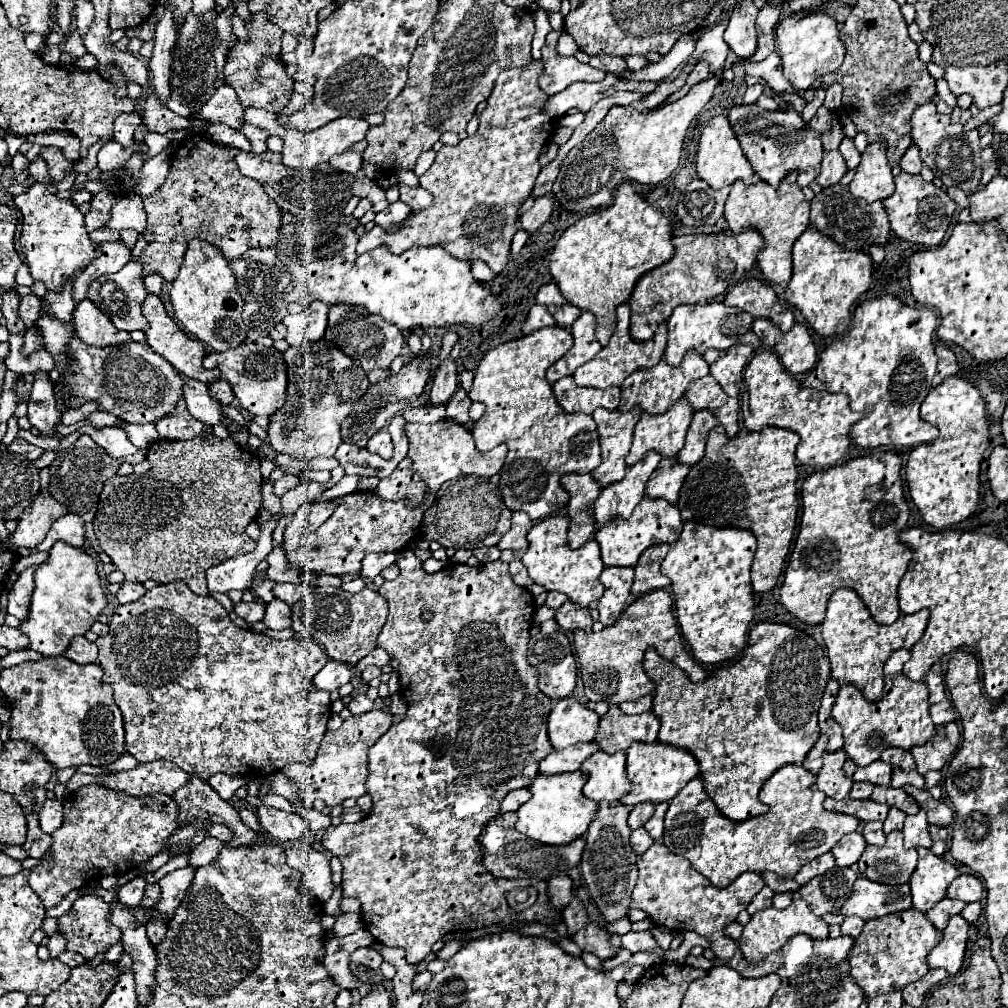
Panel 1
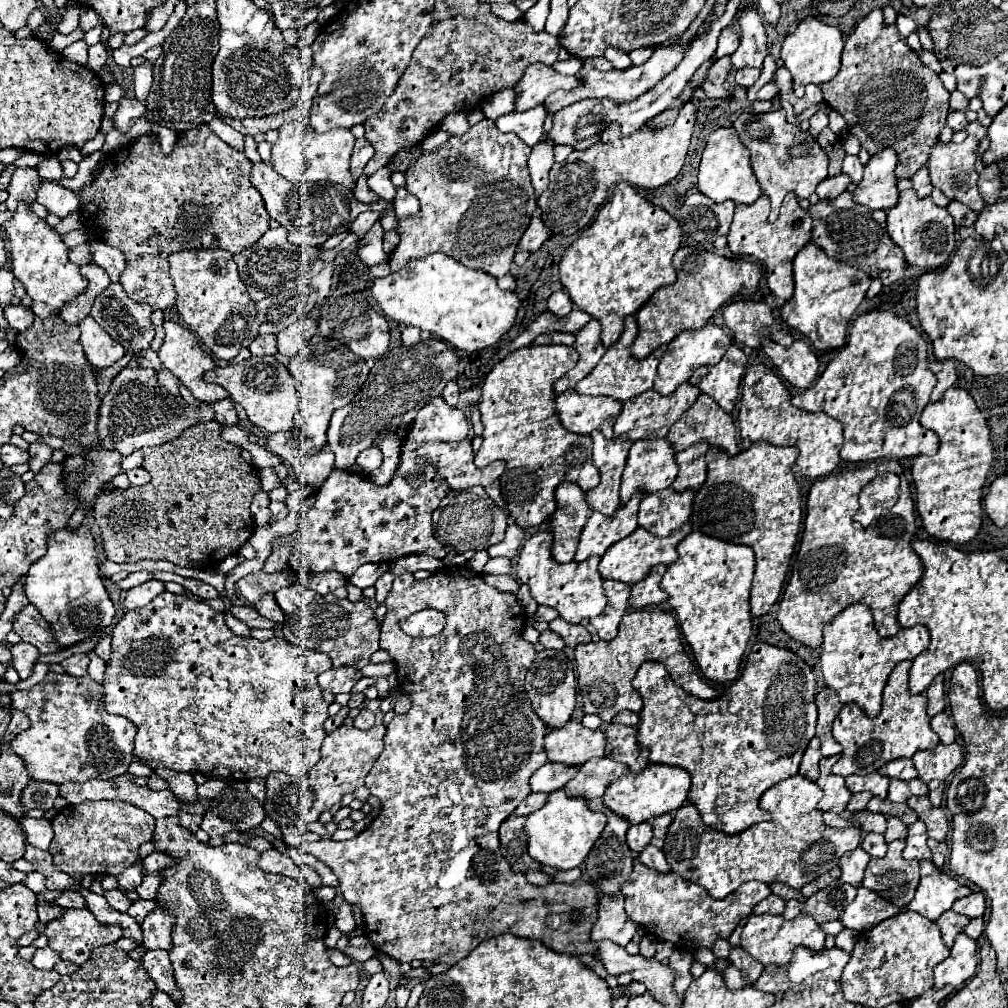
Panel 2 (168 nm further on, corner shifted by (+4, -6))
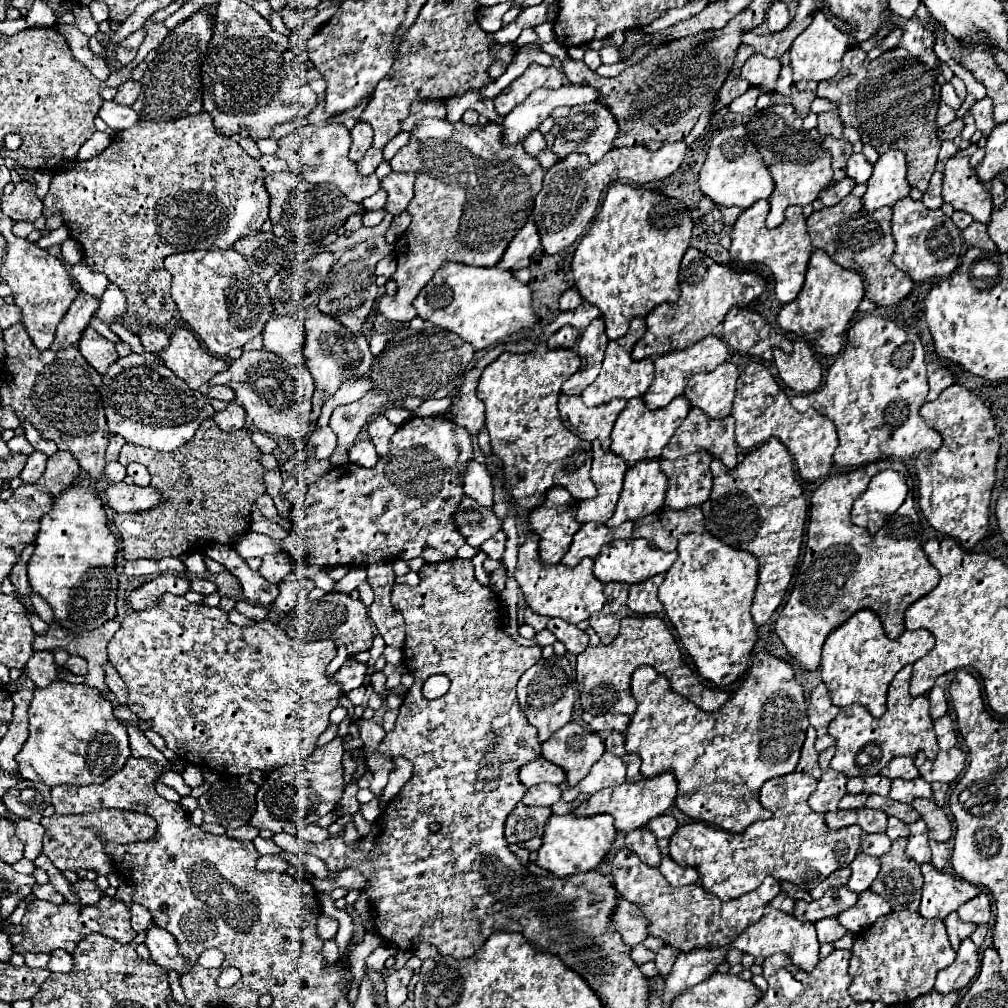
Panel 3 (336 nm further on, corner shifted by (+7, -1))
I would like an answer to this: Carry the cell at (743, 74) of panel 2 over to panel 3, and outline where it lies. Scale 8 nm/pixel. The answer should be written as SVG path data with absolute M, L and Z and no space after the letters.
M730 78L724 82L722 90L720 90L720 98L718 98L718 104L716 104L716 110L720 110L722 106L728 106L734 98L738 98L740 94L744 94L748 90L748 82L744 78Z

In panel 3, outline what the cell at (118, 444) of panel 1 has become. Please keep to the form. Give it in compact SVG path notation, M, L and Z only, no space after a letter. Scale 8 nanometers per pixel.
M130 354L112 362L102 376L100 392L108 430L124 436L130 444L154 450L176 450L194 436L206 418L214 414L214 408L204 394L190 390L188 384L174 376L164 364L152 364L140 354Z

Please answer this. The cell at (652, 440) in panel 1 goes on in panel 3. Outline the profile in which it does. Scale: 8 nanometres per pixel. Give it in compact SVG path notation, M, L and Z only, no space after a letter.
M660 458L638 460L624 476L624 488L612 518L606 526L620 526L624 520L638 520L656 512L666 498L668 478L660 470Z

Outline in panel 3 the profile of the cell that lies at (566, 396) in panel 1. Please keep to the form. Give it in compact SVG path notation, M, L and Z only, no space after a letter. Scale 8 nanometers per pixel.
M560 394L558 410L564 426L572 430L572 434L592 442L594 438L600 438L604 450L610 448L610 432L616 422L616 416L626 406L626 400L614 398L612 402L588 408L580 396L566 396Z

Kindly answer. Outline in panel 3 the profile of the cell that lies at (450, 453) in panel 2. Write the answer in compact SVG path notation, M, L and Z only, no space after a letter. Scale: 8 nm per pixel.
M468 460L466 470L462 474L462 482L466 496L478 500L482 506L492 506L492 474L484 464Z

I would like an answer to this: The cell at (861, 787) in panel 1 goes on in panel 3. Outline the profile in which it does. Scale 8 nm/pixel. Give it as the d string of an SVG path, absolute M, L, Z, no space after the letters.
M846 794L846 796L840 800L838 808L840 808L840 810L854 810L854 808L862 808L862 806L864 806L864 802L866 802L866 798L868 798L868 796L864 796L864 794Z

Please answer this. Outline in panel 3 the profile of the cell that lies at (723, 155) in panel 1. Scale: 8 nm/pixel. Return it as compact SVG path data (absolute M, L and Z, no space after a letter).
M730 126L714 132L706 162L698 176L698 184L700 184L700 190L716 204L740 206L740 208L748 208L762 198L770 198L772 186L774 186L772 176L768 174L768 168L760 160L758 150L748 140L744 126Z

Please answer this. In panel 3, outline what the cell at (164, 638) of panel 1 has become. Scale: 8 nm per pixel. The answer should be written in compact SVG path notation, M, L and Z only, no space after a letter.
M162 594L162 598L154 606L128 614L120 624L120 630L108 642L108 660L118 670L120 678L126 682L126 688L128 688L128 696L126 696L128 708L140 720L152 722L152 730L164 738L166 746L174 754L178 754L178 758L182 762L194 764L200 770L212 770L220 776L230 776L230 774L242 776L242 774L250 774L252 770L270 770L270 768L280 768L280 766L292 766L294 762L308 758L316 750L318 736L328 728L328 716L338 706L338 692L342 692L336 680L326 680L326 676L324 676L326 666L332 662L334 656L336 656L334 642L328 642L328 640L304 642L298 638L290 638L284 630L280 630L270 620L254 622L252 626L242 628L242 626L232 624L228 620L228 614L218 608L206 608L200 604L192 604L184 596L172 596L172 594Z

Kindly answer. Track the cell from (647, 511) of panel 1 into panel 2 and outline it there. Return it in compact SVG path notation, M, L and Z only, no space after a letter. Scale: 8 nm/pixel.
M683 525L681 531L673 533L671 537L665 537L665 539L659 539L657 535L651 535L649 531L643 531L641 527L633 531L633 535L629 535L627 539L621 539L619 543L611 545L607 549L607 553L601 557L601 563L599 563L599 573L603 579L615 579L615 581L623 581L623 583L639 583L641 579L645 579L645 575L651 573L651 569L655 565L669 565L677 559L677 545L679 541L685 539L685 535L691 533L691 527L689 525Z

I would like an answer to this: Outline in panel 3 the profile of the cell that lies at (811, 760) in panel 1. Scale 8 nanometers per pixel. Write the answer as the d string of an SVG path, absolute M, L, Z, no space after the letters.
M810 726L806 732L806 742L802 746L800 762L796 766L796 772L810 774L814 778L820 778L820 768L818 768L818 752L814 750L814 740L816 740L816 730Z

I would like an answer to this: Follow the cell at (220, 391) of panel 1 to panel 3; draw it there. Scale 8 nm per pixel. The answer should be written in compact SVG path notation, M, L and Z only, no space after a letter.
M230 402L226 410L220 410L220 412L214 414L214 420L216 420L218 428L224 430L224 432L240 430L244 426L244 418L246 418L246 412L236 402Z

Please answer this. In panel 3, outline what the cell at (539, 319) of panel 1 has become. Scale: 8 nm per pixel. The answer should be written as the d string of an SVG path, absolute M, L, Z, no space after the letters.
M564 326L564 328L560 328L556 334L550 336L548 346L550 346L550 348L572 348L578 336L580 336L580 332L578 332L576 328Z

